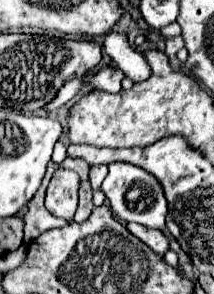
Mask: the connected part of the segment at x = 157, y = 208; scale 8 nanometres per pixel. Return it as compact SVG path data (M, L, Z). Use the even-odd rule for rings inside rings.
M112 162L108 176L102 182L102 192L106 194L112 212L122 218L124 222L138 222L146 228L164 228L164 218L166 218L166 198L164 190L160 188L160 182L146 172L144 168L138 168L134 164L126 162Z

